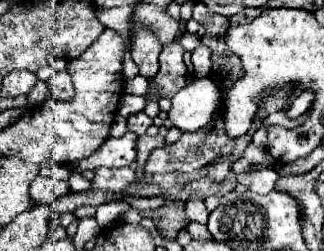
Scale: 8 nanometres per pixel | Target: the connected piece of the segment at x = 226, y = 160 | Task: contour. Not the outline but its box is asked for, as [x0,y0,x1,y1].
[208,156,233,182]

